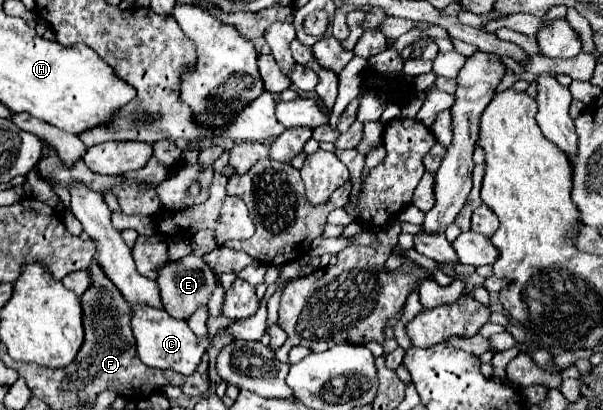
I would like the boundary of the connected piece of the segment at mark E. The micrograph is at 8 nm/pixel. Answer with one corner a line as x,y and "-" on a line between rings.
190,254
180,262
168,262
164,268
160,268
160,278
156,282
160,286
166,312
178,320
186,320
200,304
208,302
208,296
214,290
214,272
204,264
200,256

